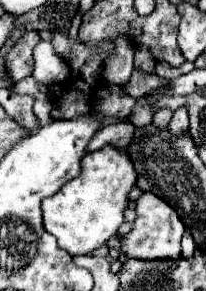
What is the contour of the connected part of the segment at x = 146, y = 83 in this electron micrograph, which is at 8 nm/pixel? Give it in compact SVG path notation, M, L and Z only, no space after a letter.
M133 73L129 85L125 85L125 93L129 93L129 95L135 97L135 99L139 99L139 97L145 97L145 95L151 93L153 89L159 89L159 87L163 87L163 85L167 85L167 83L169 83L167 79L161 79L161 77L157 77L157 75L145 77L145 73Z

